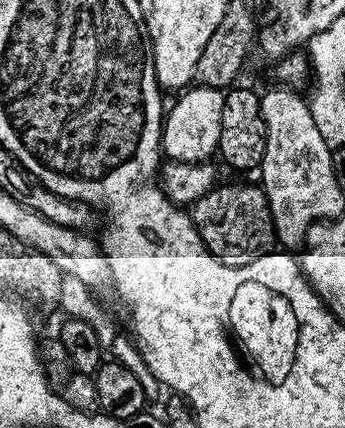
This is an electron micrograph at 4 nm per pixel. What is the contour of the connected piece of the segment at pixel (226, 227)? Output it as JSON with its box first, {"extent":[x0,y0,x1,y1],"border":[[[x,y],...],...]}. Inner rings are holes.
{"extent":[190,184,277,265],"border":[[[217,184],[191,206],[190,216],[202,243],[219,261],[228,265],[245,265],[264,253],[273,252],[277,244],[276,228],[270,215],[270,203],[263,188],[253,185]]]}

